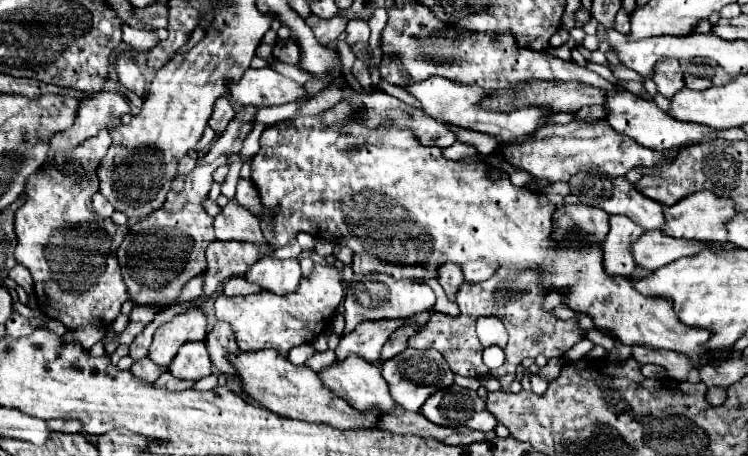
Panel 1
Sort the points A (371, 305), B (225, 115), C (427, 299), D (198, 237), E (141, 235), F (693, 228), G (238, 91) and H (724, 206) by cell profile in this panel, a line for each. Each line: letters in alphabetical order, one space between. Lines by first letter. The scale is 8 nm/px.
A C
B
D E
F H
G

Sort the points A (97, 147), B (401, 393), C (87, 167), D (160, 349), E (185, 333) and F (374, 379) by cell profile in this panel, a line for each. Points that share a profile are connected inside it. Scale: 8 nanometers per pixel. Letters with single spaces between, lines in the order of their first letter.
A C
B
D E
F

